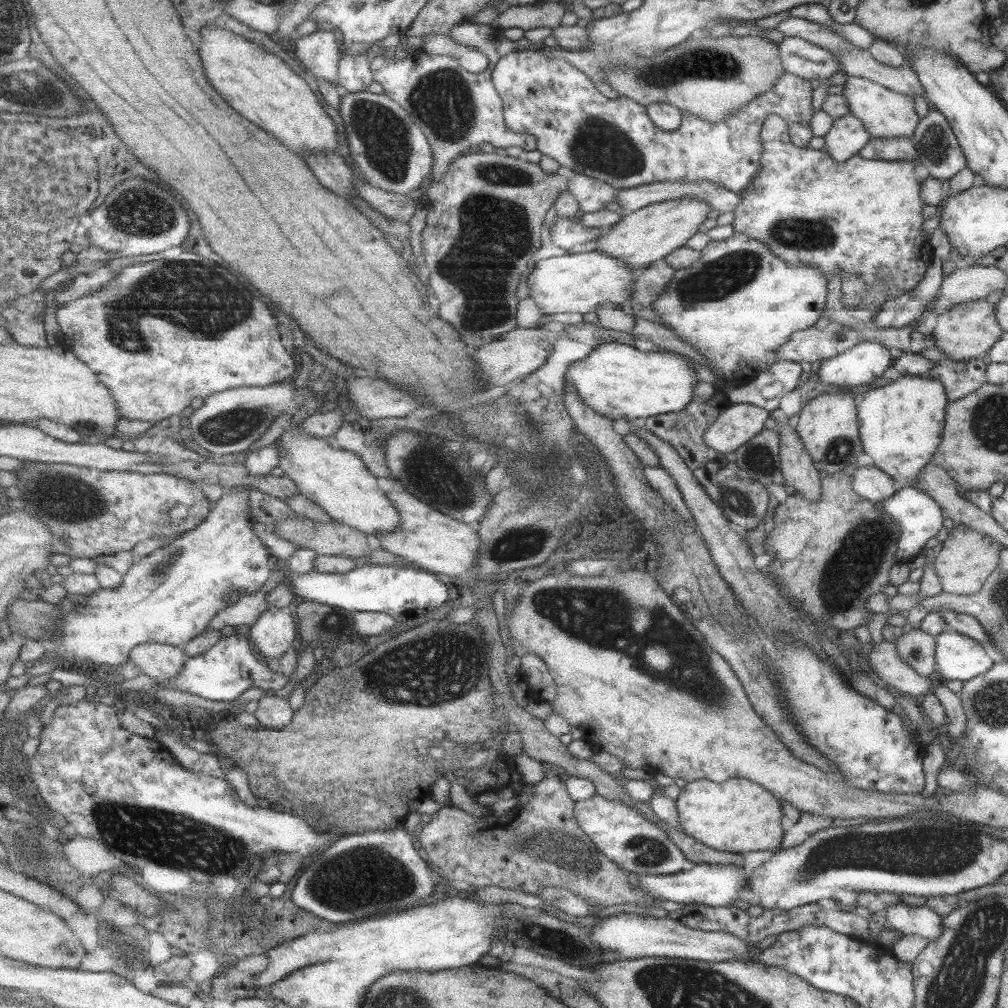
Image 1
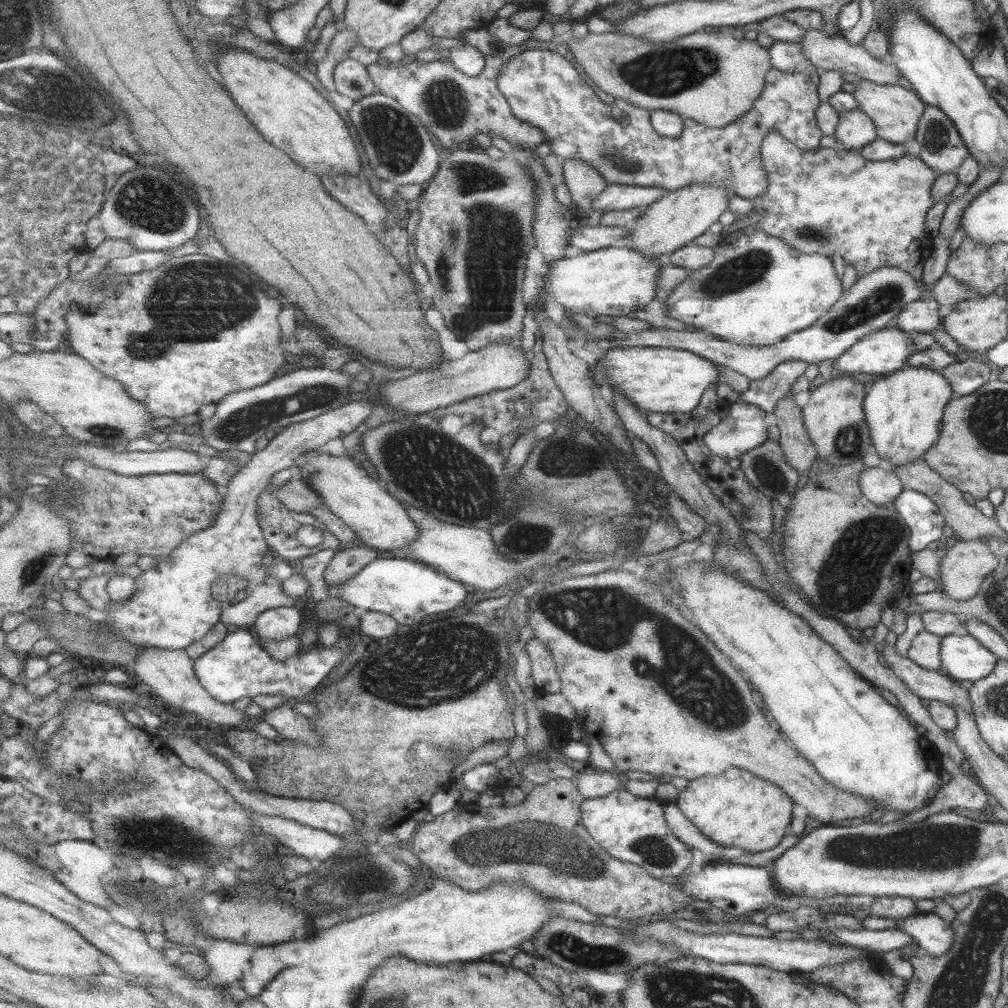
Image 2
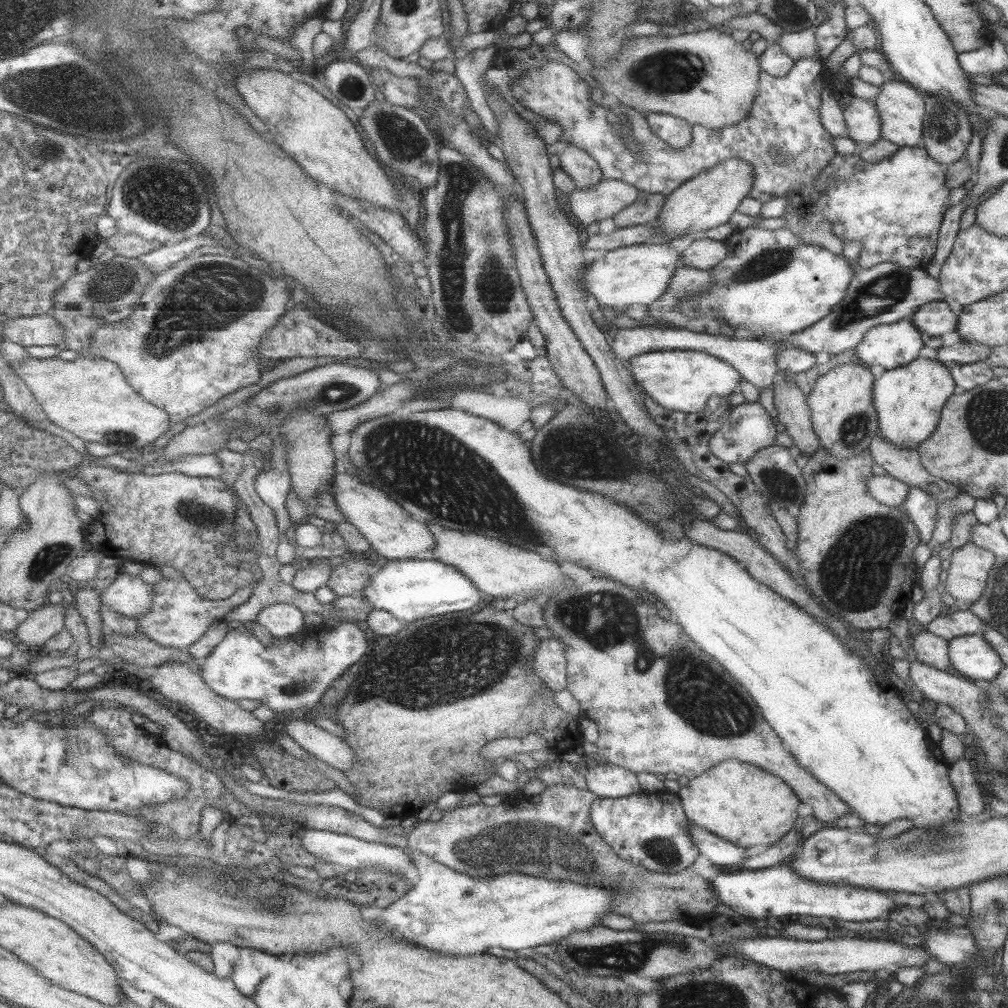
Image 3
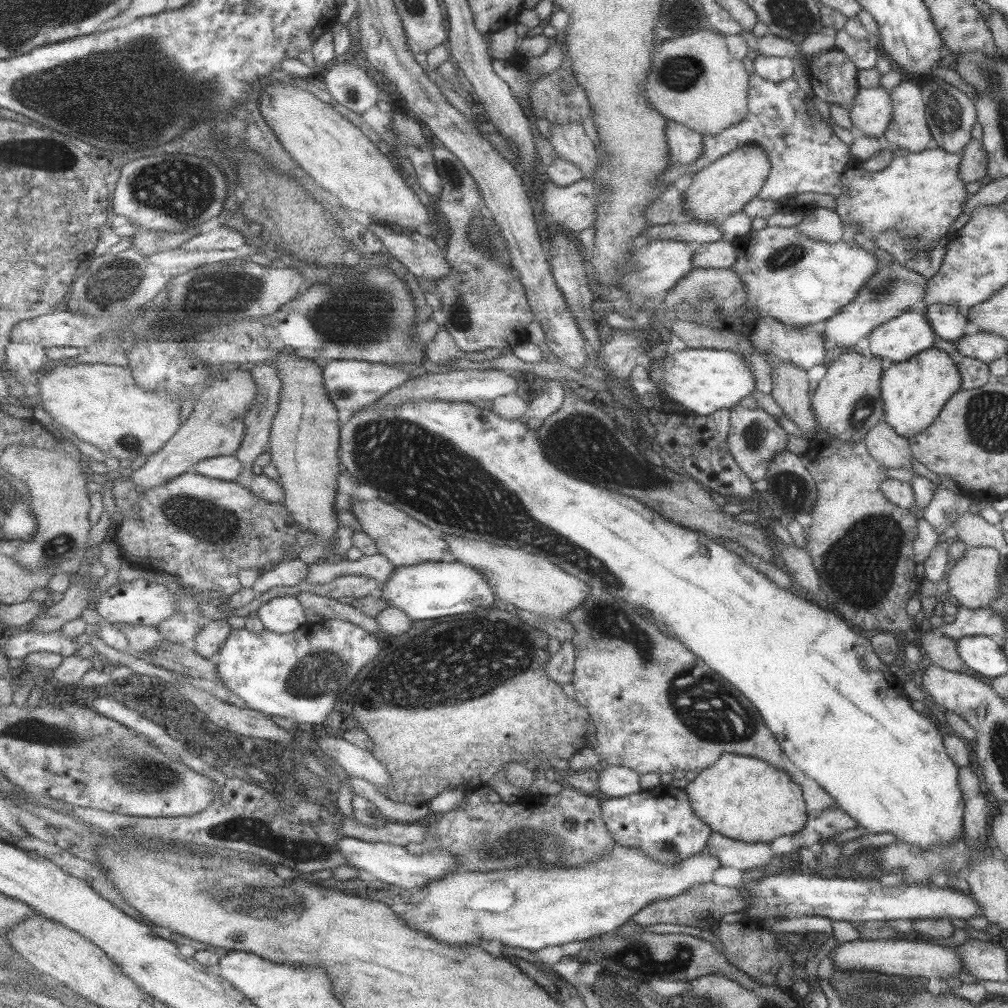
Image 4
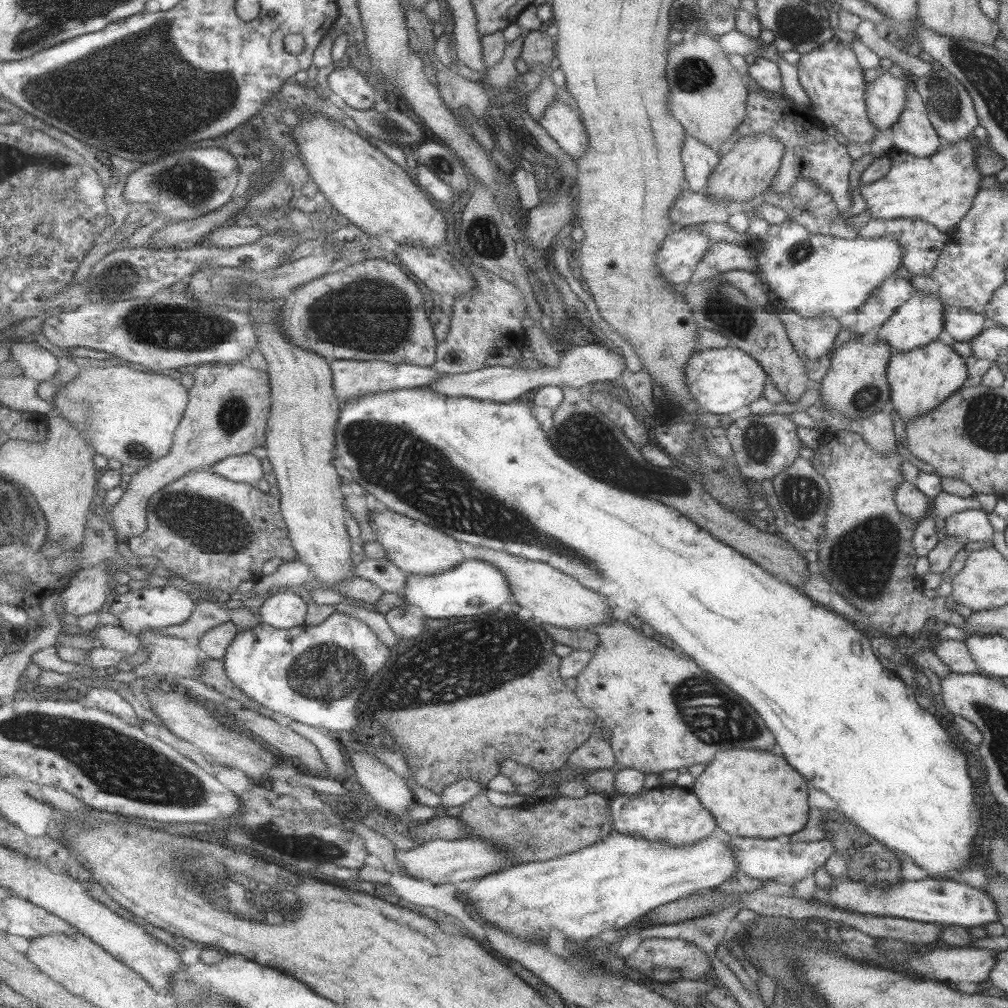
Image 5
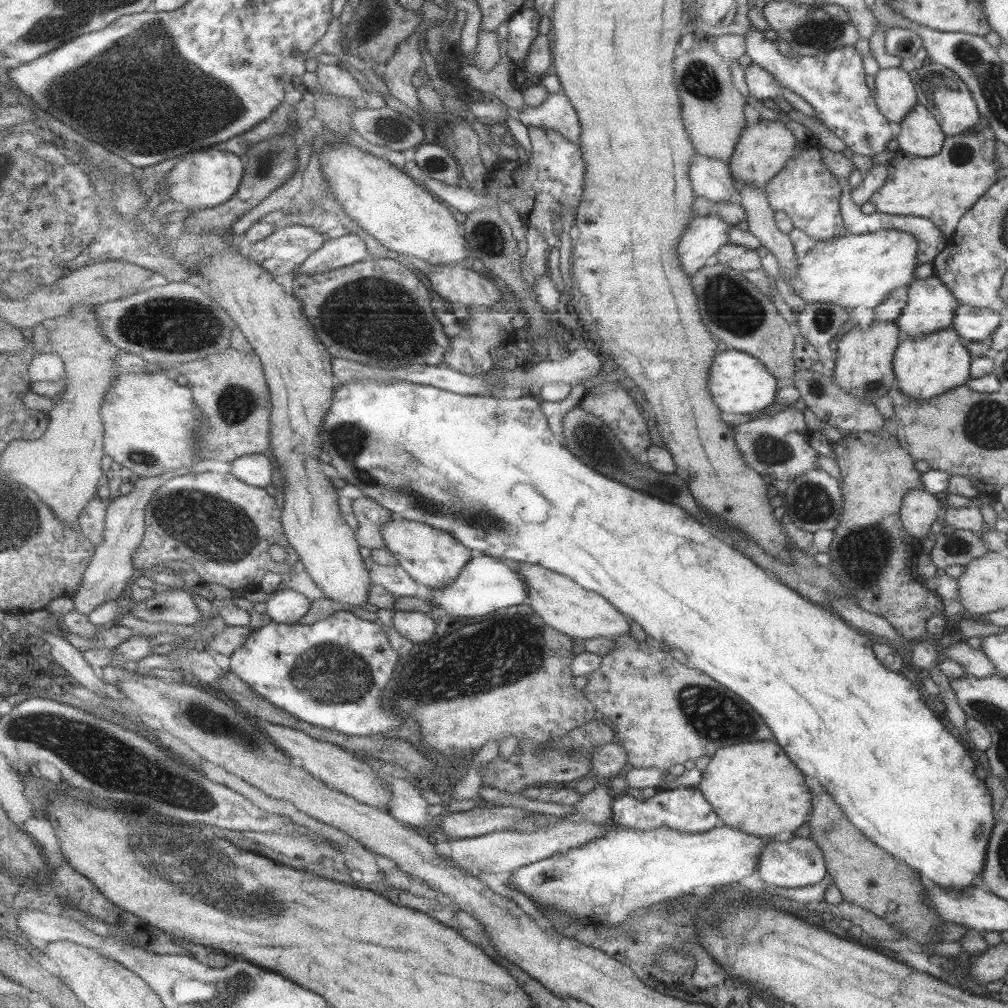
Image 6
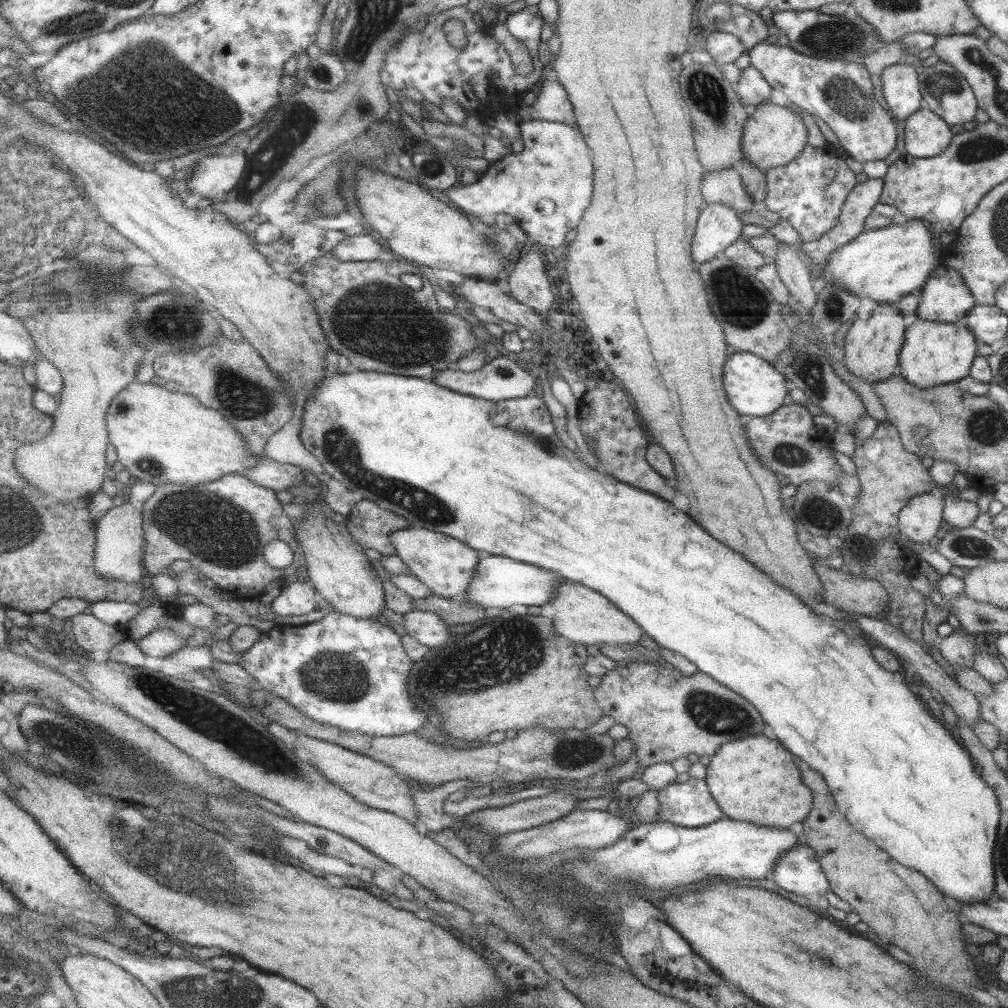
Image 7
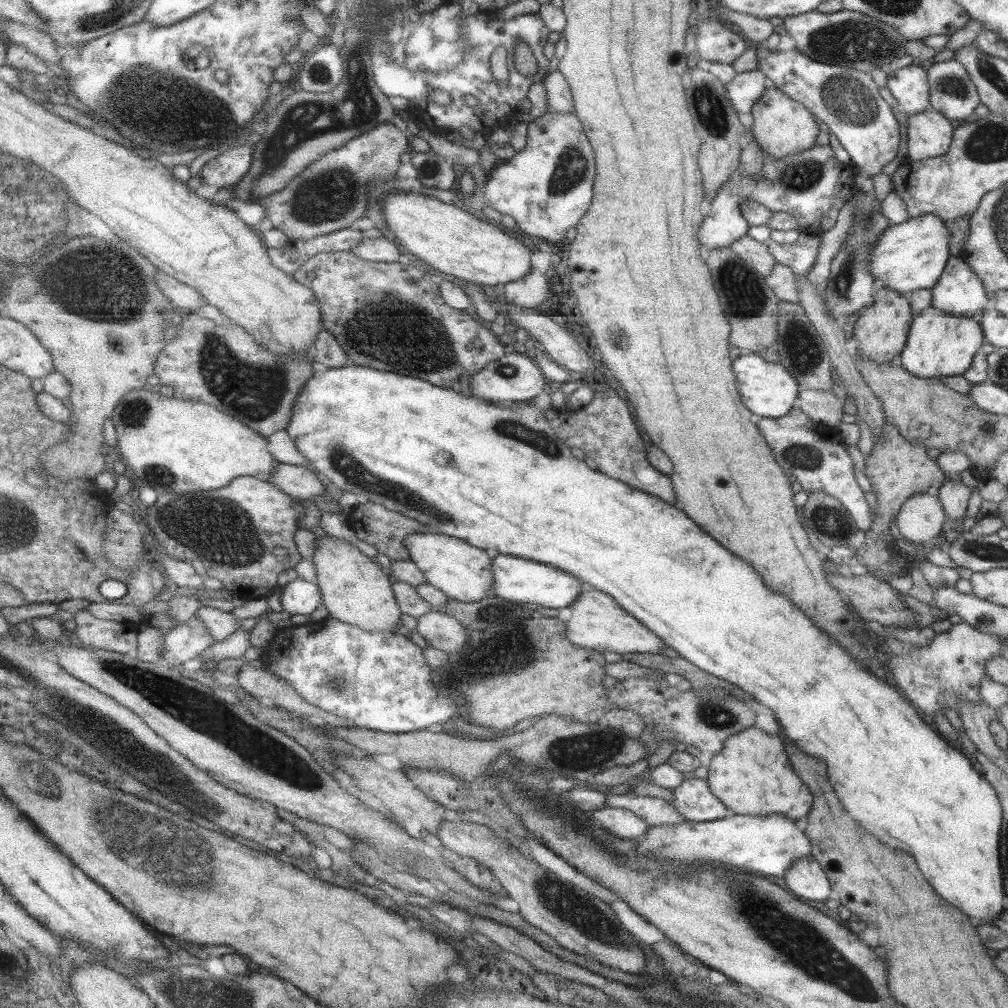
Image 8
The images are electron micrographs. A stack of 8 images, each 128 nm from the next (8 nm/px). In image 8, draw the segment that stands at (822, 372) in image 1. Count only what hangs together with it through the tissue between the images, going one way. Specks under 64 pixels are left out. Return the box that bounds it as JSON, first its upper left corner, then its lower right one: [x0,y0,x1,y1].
[931,256,993,317]

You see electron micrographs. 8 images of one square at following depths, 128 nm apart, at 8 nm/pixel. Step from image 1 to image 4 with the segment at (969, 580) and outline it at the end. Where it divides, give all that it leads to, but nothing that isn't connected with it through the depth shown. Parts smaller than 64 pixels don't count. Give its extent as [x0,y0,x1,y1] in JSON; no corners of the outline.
[946,547,1001,608]

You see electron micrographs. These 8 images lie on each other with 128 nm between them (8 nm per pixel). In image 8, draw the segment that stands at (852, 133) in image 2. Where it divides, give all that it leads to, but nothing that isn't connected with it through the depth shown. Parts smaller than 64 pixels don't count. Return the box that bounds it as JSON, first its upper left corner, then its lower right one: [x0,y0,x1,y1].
[887,65,931,115]

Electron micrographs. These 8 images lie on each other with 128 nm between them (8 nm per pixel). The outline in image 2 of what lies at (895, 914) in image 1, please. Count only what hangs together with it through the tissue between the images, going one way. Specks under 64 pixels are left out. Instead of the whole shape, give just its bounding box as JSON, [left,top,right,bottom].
[898,913,955,955]

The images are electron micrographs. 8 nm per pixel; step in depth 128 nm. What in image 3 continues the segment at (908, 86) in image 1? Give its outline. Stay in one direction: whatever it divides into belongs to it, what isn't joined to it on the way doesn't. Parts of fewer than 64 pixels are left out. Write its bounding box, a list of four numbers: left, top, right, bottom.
[772,24,819,62]

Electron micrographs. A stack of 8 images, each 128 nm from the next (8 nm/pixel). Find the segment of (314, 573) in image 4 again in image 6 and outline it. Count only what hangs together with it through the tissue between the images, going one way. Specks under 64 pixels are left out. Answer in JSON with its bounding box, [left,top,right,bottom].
[371,562,420,597]

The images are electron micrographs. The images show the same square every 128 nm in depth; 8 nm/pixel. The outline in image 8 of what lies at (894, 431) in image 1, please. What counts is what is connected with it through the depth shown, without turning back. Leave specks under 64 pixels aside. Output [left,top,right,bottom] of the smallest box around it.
[899,306,984,379]

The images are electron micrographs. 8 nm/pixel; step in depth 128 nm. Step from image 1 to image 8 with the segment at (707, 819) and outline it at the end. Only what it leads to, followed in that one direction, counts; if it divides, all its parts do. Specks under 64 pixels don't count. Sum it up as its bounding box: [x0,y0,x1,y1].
[706,726,813,820]

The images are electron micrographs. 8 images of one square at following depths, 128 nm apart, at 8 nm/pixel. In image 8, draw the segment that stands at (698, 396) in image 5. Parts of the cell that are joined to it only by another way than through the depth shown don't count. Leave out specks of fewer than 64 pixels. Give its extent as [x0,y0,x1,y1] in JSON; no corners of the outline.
[733,353,798,418]

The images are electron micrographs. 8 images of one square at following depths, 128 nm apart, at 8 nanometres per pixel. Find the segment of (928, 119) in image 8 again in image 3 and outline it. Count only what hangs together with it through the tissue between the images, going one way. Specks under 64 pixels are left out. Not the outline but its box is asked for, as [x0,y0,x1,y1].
[873,79,925,147]

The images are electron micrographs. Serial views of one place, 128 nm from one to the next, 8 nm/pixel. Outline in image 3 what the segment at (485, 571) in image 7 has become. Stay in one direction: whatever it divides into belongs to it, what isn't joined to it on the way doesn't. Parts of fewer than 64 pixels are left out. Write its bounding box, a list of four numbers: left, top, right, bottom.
[361,559,486,622]

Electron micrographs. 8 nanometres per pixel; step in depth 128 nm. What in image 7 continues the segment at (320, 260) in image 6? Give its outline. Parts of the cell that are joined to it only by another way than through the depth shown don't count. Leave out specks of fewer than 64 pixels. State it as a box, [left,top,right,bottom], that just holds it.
[331,234,387,262]

